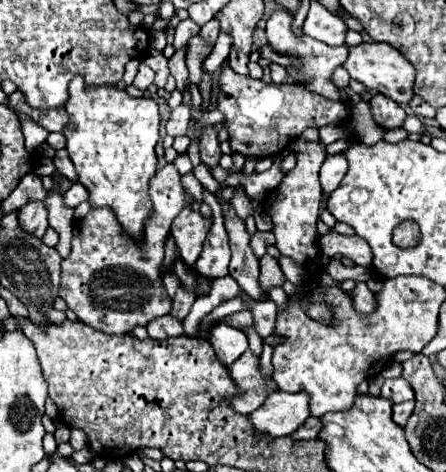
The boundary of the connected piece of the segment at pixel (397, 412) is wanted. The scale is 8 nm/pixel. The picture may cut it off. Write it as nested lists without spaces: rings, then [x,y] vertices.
[[[405,401],[401,405],[393,405],[393,421],[399,425],[399,427],[405,427],[409,415],[413,413],[413,407],[415,407],[415,401]]]

